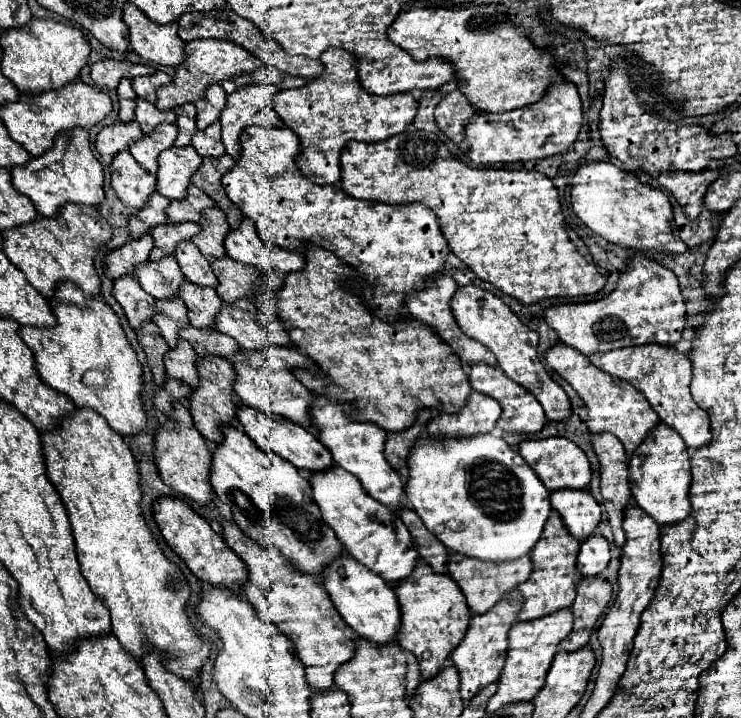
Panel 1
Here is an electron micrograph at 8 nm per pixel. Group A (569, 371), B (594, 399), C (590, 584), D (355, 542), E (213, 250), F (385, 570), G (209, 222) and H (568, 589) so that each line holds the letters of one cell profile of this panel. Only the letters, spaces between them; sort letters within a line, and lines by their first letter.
A B
C
D F
E G
H

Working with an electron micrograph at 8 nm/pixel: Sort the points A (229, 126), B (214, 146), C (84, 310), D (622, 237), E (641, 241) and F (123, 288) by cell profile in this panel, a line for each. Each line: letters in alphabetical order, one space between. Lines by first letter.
A
B
C
D E
F

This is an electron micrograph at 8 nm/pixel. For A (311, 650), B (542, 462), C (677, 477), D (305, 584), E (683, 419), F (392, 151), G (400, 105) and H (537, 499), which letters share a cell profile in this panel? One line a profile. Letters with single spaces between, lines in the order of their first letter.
A D
B
C
E
F
G
H

